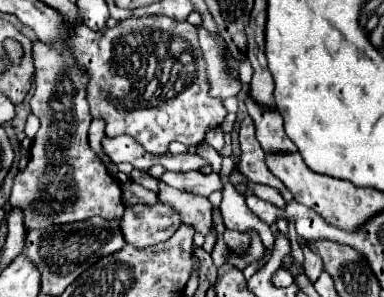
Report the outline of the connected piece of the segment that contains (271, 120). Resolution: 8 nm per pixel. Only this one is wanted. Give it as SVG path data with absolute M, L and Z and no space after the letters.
M247 97L247 109L255 121L257 139L265 153L295 153L297 151L295 145L285 135L283 119L279 117L279 111L263 109L261 105L255 105L255 101L249 101L249 97Z

